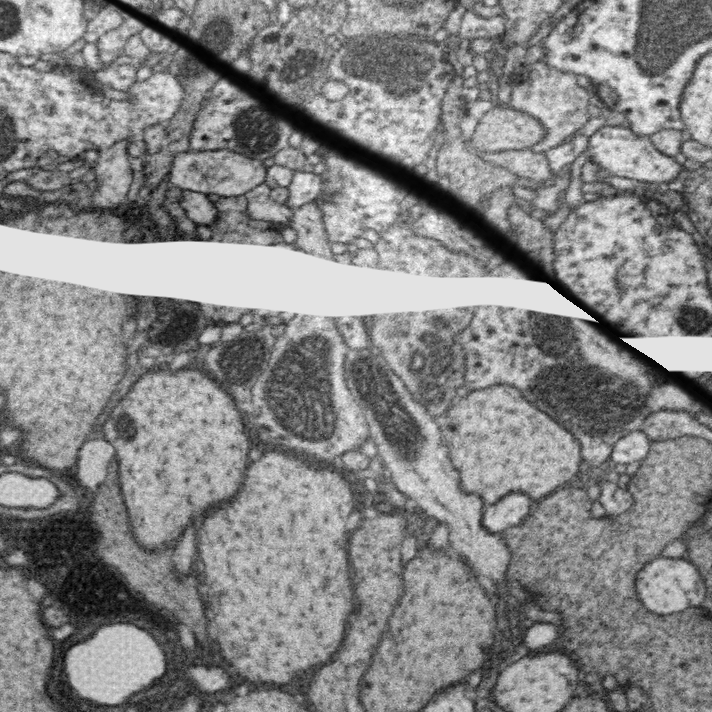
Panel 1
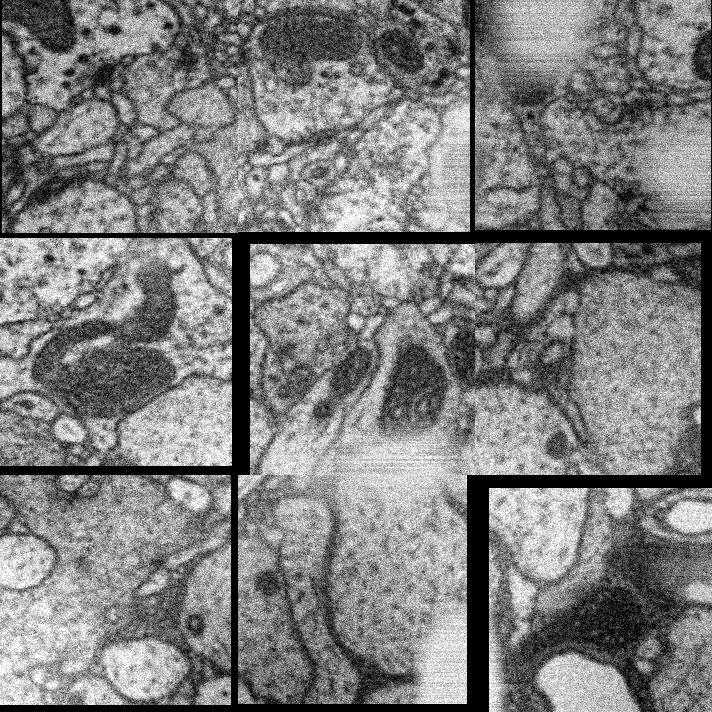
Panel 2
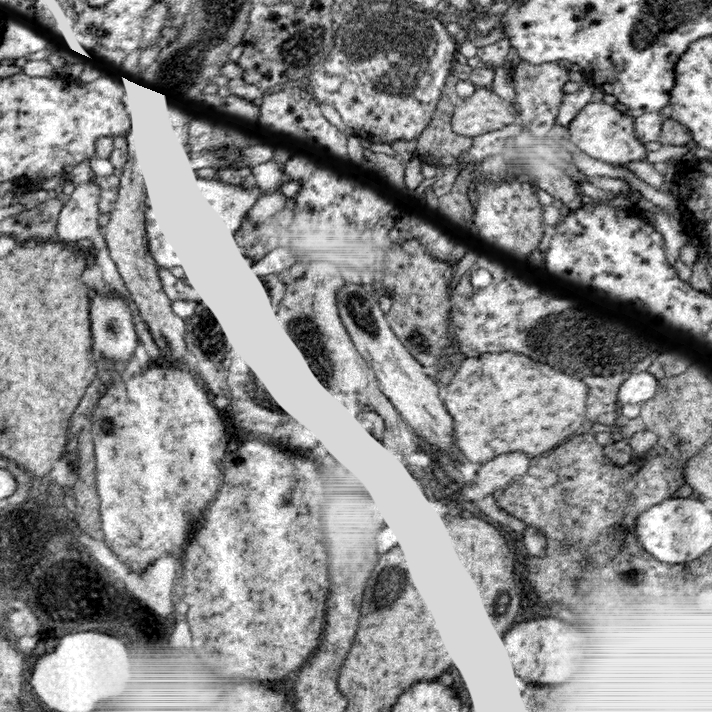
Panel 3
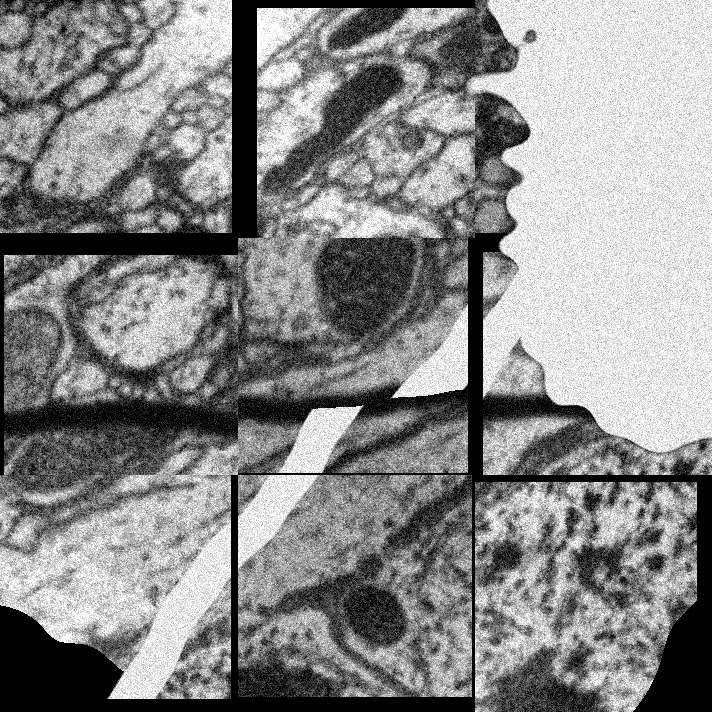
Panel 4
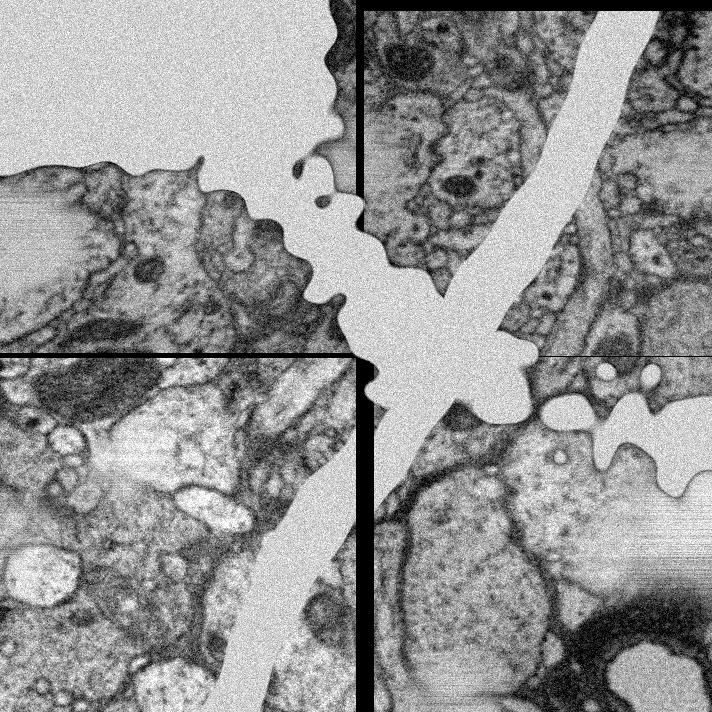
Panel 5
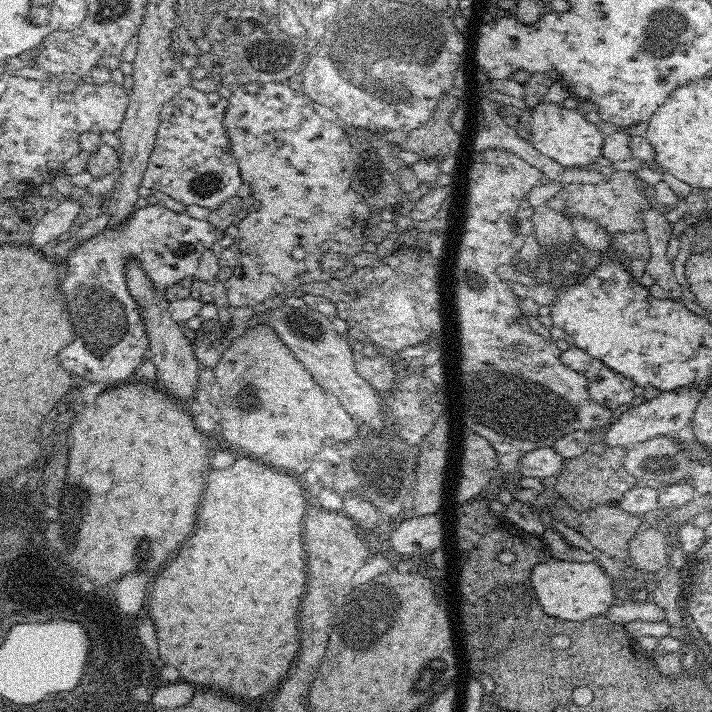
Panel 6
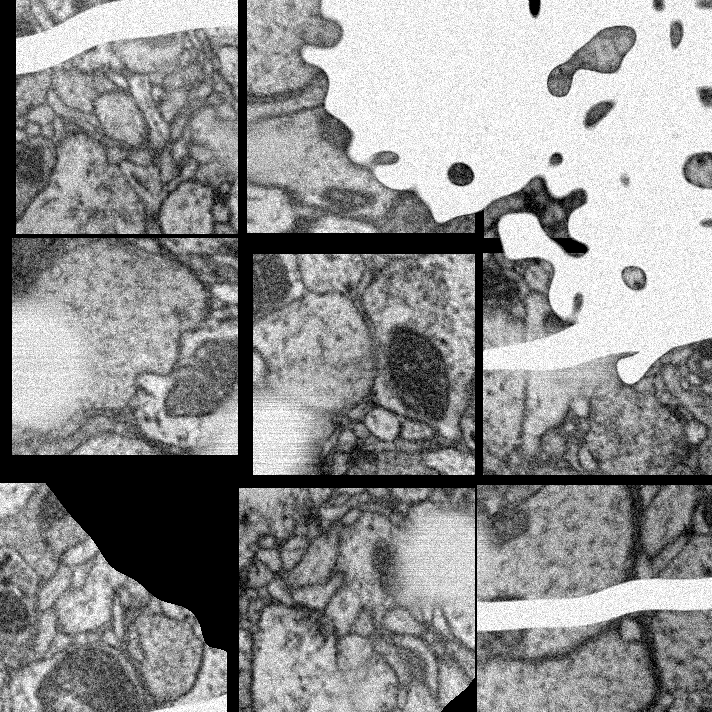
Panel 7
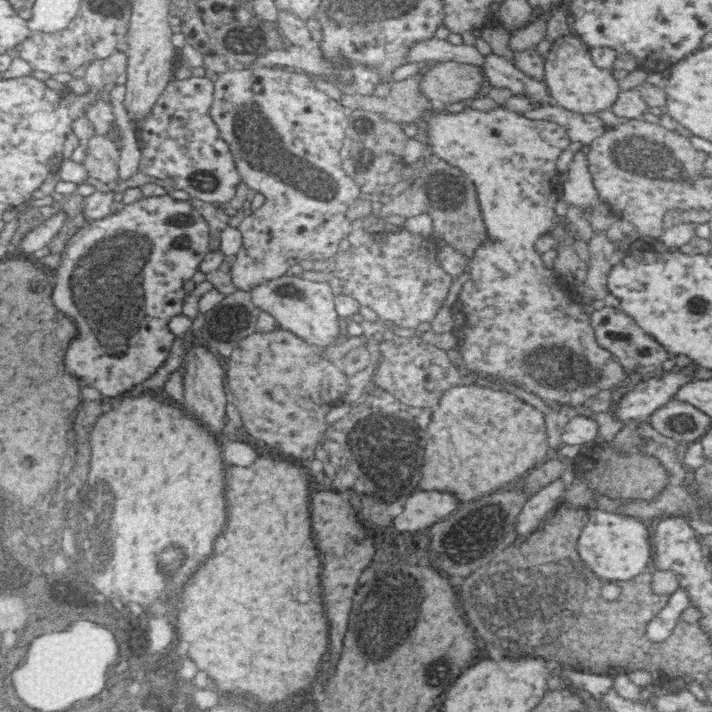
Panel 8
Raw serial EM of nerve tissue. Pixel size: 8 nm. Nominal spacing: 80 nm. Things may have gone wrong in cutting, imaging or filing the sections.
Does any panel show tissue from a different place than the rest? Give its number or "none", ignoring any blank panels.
4

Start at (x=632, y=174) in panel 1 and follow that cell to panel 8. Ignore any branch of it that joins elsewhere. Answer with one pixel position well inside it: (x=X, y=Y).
(x=574, y=83)

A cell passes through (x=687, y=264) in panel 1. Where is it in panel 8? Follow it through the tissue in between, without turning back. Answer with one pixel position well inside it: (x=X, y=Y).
(x=697, y=306)

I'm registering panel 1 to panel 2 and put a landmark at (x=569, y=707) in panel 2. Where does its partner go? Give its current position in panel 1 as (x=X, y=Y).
(x=124, y=682)

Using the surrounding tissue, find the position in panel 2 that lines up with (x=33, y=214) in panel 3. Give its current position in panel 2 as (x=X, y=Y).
(x=643, y=250)

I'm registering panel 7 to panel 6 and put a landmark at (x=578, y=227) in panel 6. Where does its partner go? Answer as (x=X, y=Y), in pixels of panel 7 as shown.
(x=346, y=557)

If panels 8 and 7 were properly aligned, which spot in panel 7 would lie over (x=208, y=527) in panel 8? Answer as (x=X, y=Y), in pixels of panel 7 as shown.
(x=549, y=648)

